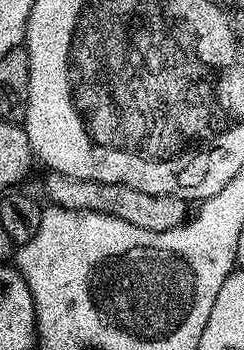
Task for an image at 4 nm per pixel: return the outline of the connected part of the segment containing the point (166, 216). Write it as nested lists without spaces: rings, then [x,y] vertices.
[[[49,172],[45,180],[44,199],[50,205],[67,210],[83,210],[95,214],[107,214],[119,218],[123,222],[131,222],[131,226],[139,226],[139,230],[148,232],[166,232],[175,230],[187,219],[186,201],[163,194],[143,194],[143,190],[135,190],[135,186],[127,186],[119,182],[95,182],[64,176],[58,172]]]

